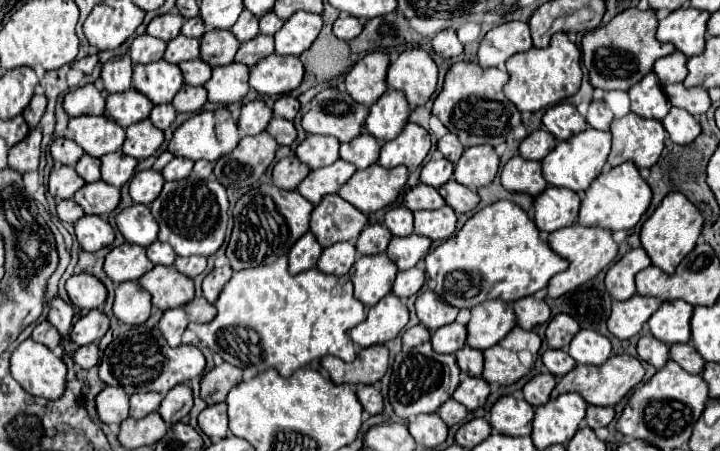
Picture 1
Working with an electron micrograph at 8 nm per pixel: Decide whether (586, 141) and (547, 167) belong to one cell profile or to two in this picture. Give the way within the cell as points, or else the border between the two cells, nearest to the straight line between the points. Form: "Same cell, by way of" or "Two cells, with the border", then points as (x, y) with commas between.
Same cell, by way of (557, 167)

